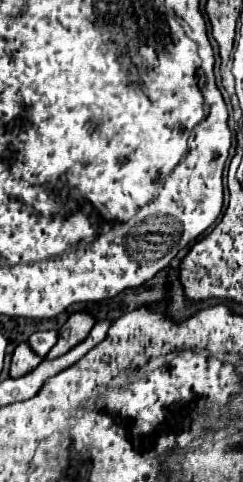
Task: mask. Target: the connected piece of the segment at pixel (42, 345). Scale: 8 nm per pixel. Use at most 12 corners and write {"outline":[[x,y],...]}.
{"outline":[[57,330],[35,332],[29,346],[41,358],[57,342]]}

